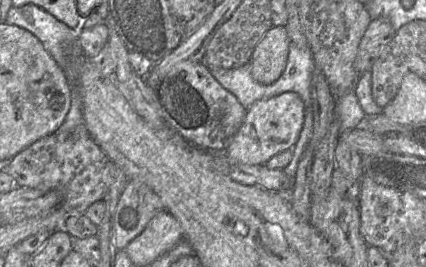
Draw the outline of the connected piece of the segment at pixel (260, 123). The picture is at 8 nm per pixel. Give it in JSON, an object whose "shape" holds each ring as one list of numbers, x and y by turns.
{"shape":[[295,92,254,102,247,109,245,119,226,146,224,153,232,161,245,165,266,164,273,156,292,149,303,127,305,106,302,98]]}

